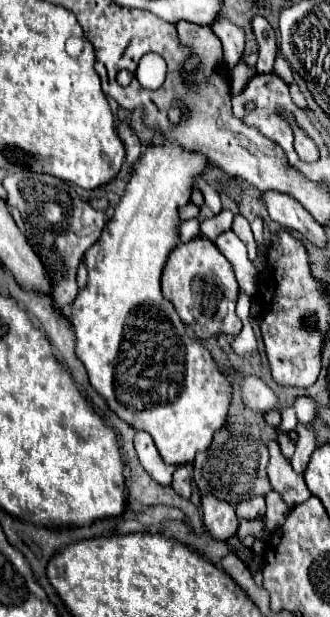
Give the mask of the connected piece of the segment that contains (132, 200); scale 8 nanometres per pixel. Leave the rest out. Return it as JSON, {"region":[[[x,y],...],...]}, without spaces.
{"region":[[[161,140],[159,144],[153,144],[153,146],[145,148],[145,152],[143,152],[143,156],[141,156],[141,160],[139,160],[139,164],[137,164],[131,180],[127,184],[127,192],[121,198],[121,202],[117,204],[117,208],[115,208],[113,218],[105,224],[101,238],[85,252],[85,262],[87,262],[87,270],[89,270],[89,282],[87,282],[87,288],[77,294],[77,300],[73,302],[73,312],[71,312],[71,324],[73,324],[75,336],[77,336],[77,356],[79,356],[79,360],[87,368],[91,386],[105,398],[107,406],[121,420],[125,420],[135,430],[145,430],[147,434],[151,434],[151,438],[153,438],[153,442],[155,442],[155,446],[157,446],[163,462],[165,464],[173,464],[173,466],[193,464],[197,452],[203,452],[203,450],[207,450],[213,444],[213,436],[221,428],[225,428],[225,422],[227,422],[227,416],[229,416],[229,408],[231,408],[231,400],[233,400],[233,388],[231,388],[229,380],[225,376],[221,376],[221,372],[219,372],[215,360],[211,358],[211,354],[197,340],[189,338],[189,334],[185,330],[185,324],[181,322],[181,318],[175,312],[173,304],[167,302],[163,298],[163,294],[161,294],[161,272],[163,272],[163,266],[167,262],[167,256],[169,256],[171,248],[177,244],[177,226],[179,226],[177,208],[189,202],[189,194],[191,194],[195,176],[201,176],[205,168],[207,168],[205,156],[193,154],[189,150],[183,150],[177,144],[173,144],[173,142],[169,144],[167,140]]]}

